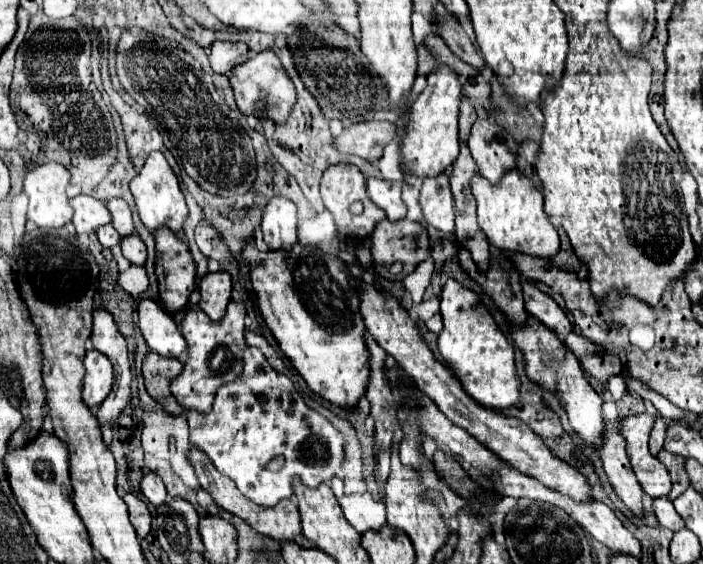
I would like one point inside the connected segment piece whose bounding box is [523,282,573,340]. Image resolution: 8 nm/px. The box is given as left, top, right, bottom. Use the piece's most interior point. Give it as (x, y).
(545, 309)

